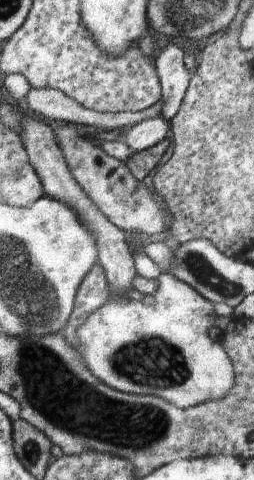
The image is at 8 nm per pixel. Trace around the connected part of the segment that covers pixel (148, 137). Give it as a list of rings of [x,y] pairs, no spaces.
[[[161,115],[148,118],[123,130],[123,141],[134,151],[153,148],[165,139],[168,133],[168,122]]]

